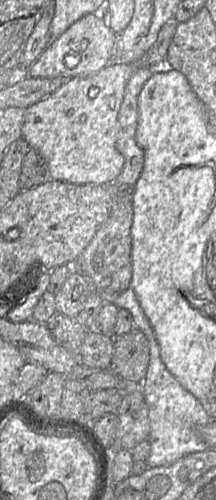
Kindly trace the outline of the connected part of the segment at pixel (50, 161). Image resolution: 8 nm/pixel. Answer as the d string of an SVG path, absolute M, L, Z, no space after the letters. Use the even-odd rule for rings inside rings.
M169 19L151 48L136 62L112 61L96 73L67 79L48 97L26 108L22 138L36 149L49 167L49 178L73 184L111 184L121 173L125 159L116 147L118 113L126 85L140 68L163 67L178 22Z

